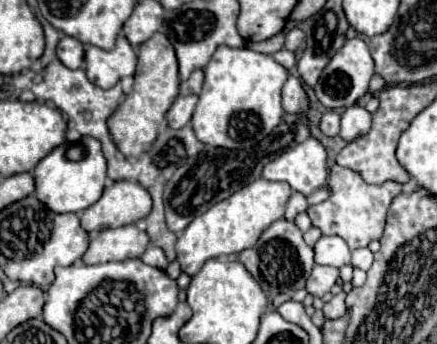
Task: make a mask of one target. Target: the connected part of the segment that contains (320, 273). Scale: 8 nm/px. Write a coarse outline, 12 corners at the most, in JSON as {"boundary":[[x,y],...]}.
{"boundary":[[313,266],[305,290],[323,298],[339,278],[333,266]]}

